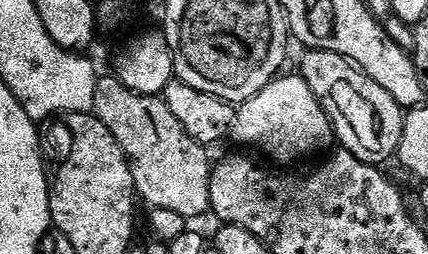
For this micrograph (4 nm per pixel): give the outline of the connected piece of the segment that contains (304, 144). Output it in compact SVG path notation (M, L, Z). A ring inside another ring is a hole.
M300 74L286 75L279 75L251 100L244 101L237 109L232 133L233 139L238 139L242 144L259 144L262 148L270 148L274 155L273 163L278 166L294 166L290 164L312 155L317 148L329 149L329 144L333 145L336 140L334 127L330 125L330 119L316 94L312 94L312 86L308 86Z

